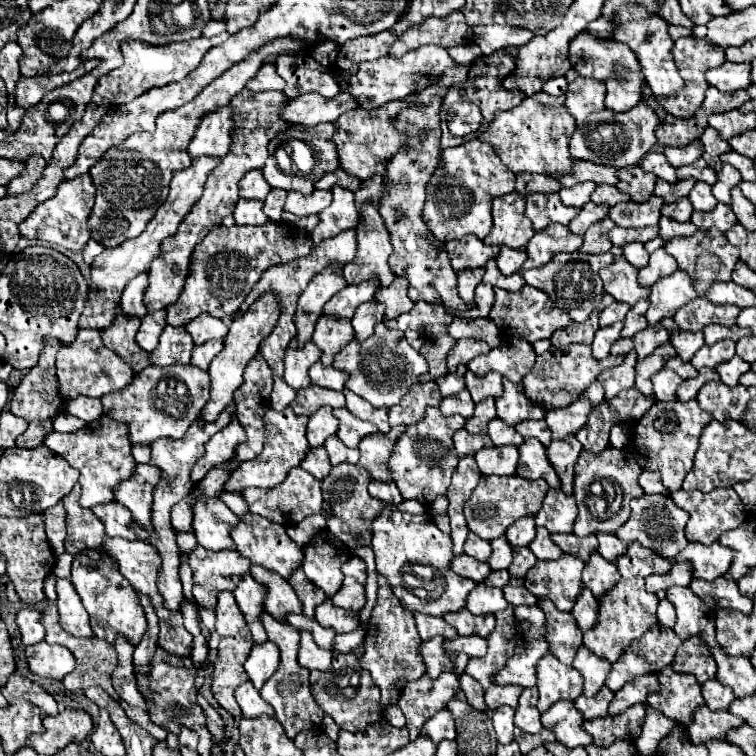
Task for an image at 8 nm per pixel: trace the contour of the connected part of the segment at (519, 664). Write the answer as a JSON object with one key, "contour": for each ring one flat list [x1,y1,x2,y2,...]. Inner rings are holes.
{"contour":[[516,606,516,650,506,666,496,672,494,684,518,684,522,688,536,686,536,664,550,652,542,632,542,612,538,606]]}

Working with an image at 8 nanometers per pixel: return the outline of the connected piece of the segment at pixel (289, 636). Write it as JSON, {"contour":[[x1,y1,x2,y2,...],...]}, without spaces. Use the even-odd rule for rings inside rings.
{"contour":[[268,612,262,614,262,624,266,628,268,640,272,640,280,648,280,666,278,666,278,672,274,672,274,676,270,676,270,680,266,680,266,684,260,690,260,696,274,708,274,716,284,726,286,736,294,738,302,730,318,728,322,724,324,712,318,708,318,704,314,702,314,698,310,694,308,670,302,668,298,664,298,658,296,658,298,656,300,632,296,628,292,628,290,624,282,624,282,622,274,620]]}

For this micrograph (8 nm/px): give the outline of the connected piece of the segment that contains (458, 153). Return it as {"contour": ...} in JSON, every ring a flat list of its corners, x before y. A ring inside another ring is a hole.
{"contour":[[474,138,462,146,444,150,442,164,434,170,430,182,426,184,426,204,422,218,440,242,462,238,466,234,476,234,482,240,492,228,492,200,510,194,512,190,514,174,510,168,498,160,498,154,490,148,490,144]]}

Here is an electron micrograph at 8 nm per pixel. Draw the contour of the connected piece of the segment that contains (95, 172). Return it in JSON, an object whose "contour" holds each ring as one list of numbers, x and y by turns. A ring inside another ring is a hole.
{"contour":[[274,40,274,44,266,44,258,52,254,52,250,58,234,64,228,72,212,80,190,104,184,104,182,108,174,108,170,112,162,112,156,120,156,132,136,132,130,138,126,138,118,148,110,148,106,154,120,154,118,158,106,160,106,154,98,160,94,168,90,168,92,182,96,186,96,204,92,208,92,214,88,218,92,238,98,240,104,248,116,248,124,240,134,238,142,234,146,224,152,220,154,212,158,210,158,204,166,200,168,196,168,184,172,178,172,172,184,170,192,164,190,154,186,152,200,118,208,112,214,112,220,106,230,104,232,96,236,96,252,76,256,76,262,60,268,54,278,52,298,52,302,50,302,44,296,40]]}

